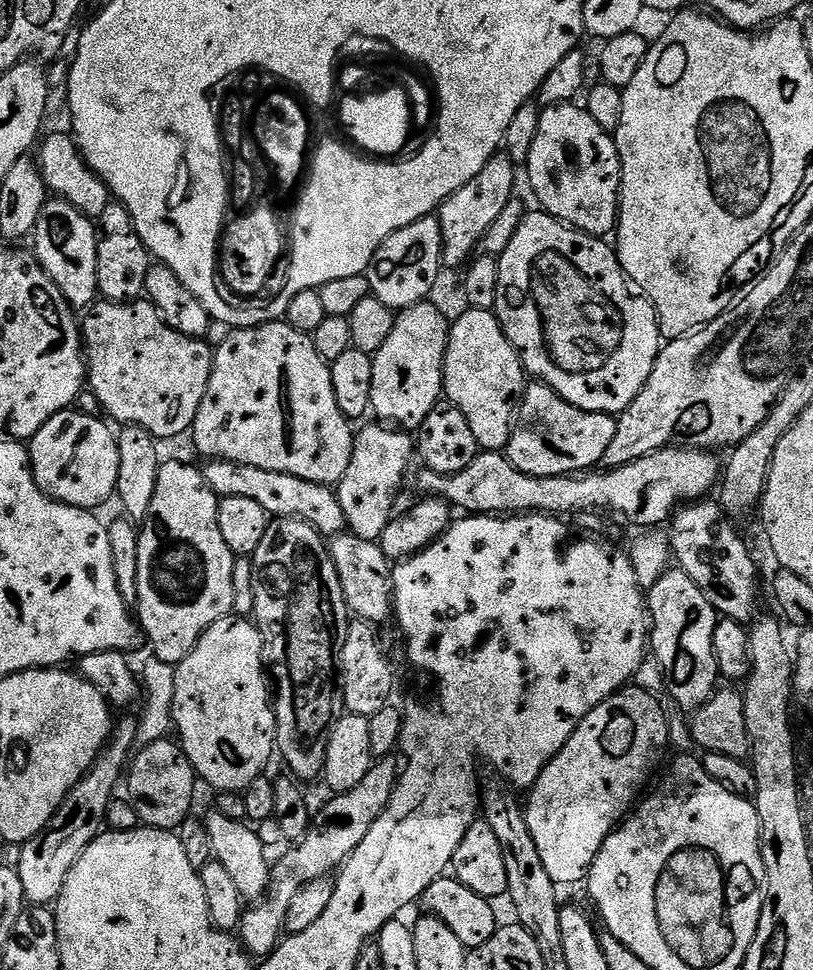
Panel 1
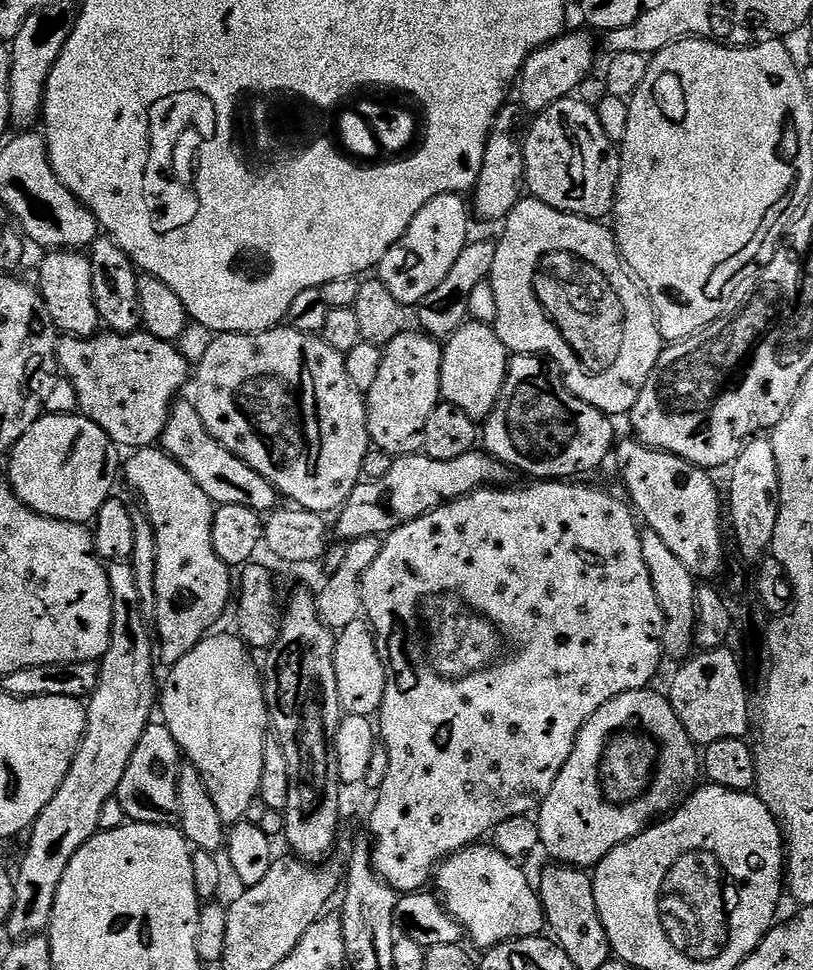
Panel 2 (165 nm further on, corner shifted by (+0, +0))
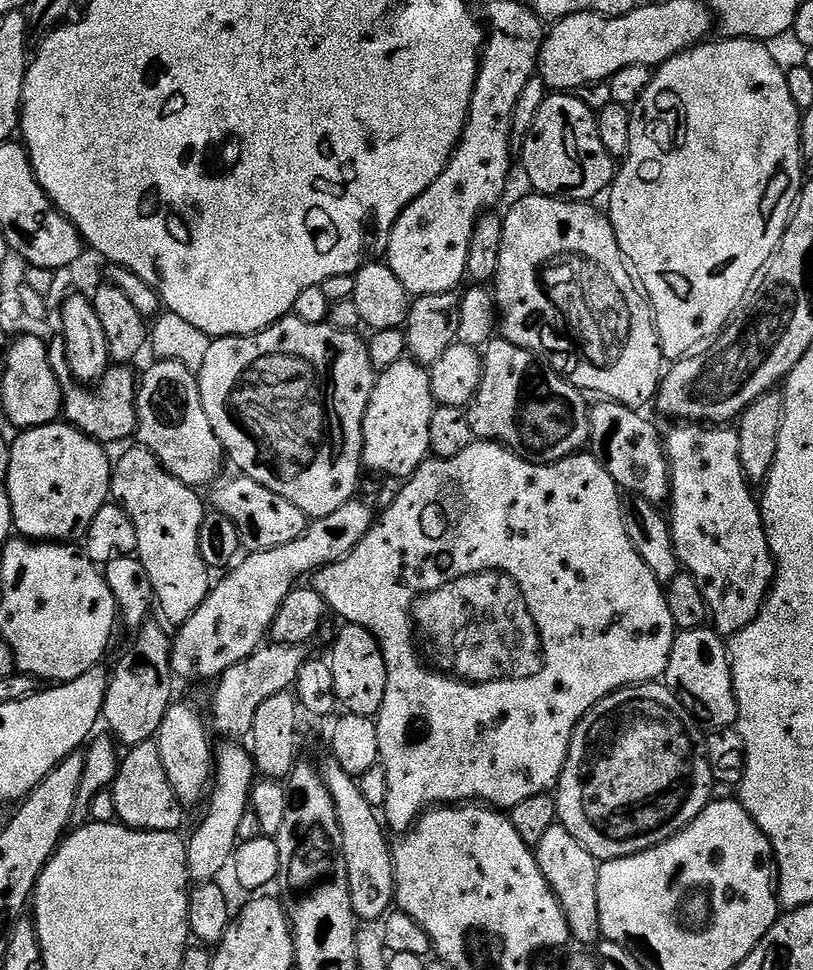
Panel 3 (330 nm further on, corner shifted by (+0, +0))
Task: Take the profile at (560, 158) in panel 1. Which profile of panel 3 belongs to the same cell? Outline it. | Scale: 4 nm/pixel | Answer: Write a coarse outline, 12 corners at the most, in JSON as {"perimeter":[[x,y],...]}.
{"perimeter":[[552,94],[527,125],[535,191],[603,197],[618,171],[597,113]]}

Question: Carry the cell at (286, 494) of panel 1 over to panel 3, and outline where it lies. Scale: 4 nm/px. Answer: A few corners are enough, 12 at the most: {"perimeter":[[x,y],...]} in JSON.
{"perimeter":[[156,360],[139,377],[139,447],[200,490],[226,457],[197,373]]}

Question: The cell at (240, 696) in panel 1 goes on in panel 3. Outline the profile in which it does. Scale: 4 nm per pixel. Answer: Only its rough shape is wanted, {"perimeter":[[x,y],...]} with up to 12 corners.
{"perimeter":[[239,743],[214,752],[204,821],[186,840],[188,874],[231,865],[258,776]]}

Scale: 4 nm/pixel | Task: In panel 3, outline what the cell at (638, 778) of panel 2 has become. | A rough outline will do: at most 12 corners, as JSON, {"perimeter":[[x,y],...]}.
{"perimeter":[[663,682],[572,731],[558,823],[598,862],[677,836],[714,796]]}

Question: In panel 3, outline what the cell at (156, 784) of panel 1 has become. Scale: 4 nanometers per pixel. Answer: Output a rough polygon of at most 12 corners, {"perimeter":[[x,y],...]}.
{"perimeter":[[155,739],[133,744],[110,789],[119,823],[179,833],[186,808]]}

